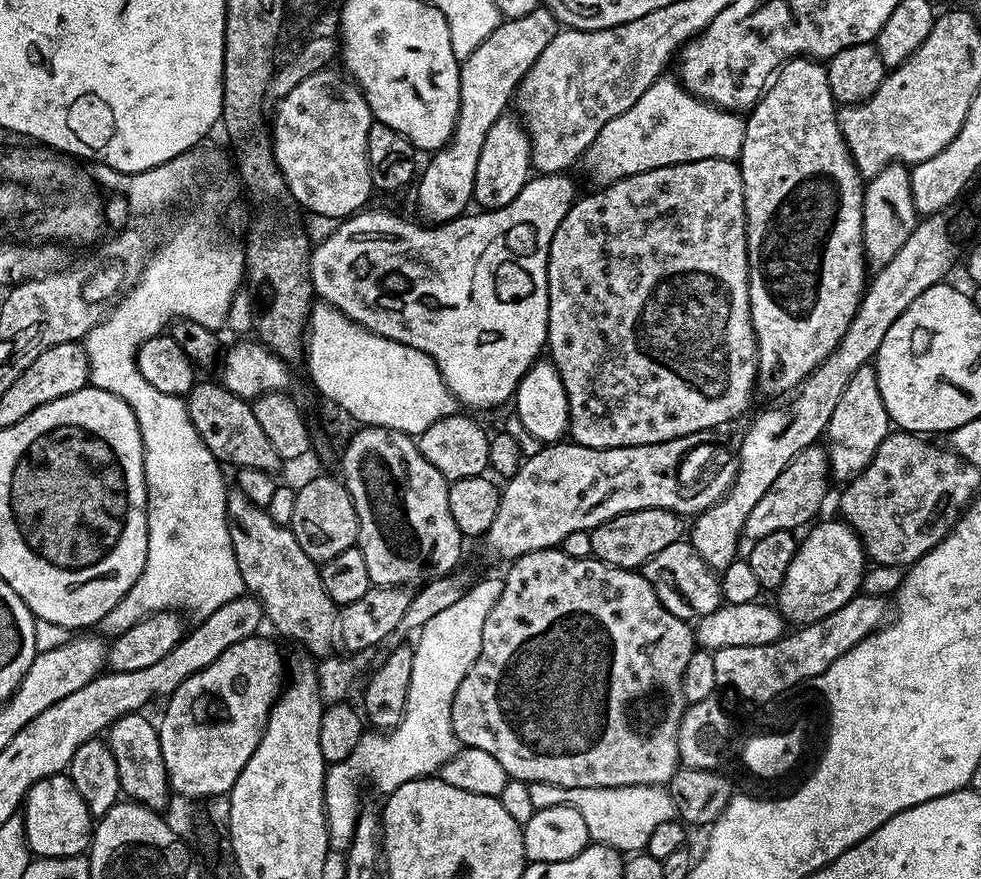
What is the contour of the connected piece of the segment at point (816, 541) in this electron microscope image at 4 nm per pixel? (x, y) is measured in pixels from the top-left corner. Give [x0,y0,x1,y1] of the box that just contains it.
[775,519,866,625]

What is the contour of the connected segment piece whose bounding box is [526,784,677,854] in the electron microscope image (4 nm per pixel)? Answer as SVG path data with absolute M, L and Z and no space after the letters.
M529 784L527 785L526 791L528 791L528 800L532 803L531 807L533 809L562 806L563 804L574 807L575 810L578 810L578 813L582 814L583 821L586 822L590 840L598 844L605 844L606 846L615 848L616 851L621 854L635 854L641 850L647 849L650 834L654 834L656 827L662 826L662 822L670 822L671 820L677 819L676 807L670 798L667 787L659 784L643 784L642 786L610 786L609 788L563 788L562 786L554 786L553 784Z

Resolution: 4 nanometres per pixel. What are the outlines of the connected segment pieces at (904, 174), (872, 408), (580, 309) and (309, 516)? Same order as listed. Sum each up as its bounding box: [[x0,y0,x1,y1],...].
[[862,162,918,269],[826,363,889,482],[547,158,758,448],[290,476,360,562]]

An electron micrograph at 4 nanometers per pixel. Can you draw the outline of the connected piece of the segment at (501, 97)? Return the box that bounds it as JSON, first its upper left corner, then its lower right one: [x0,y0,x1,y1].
[416,6,557,224]

